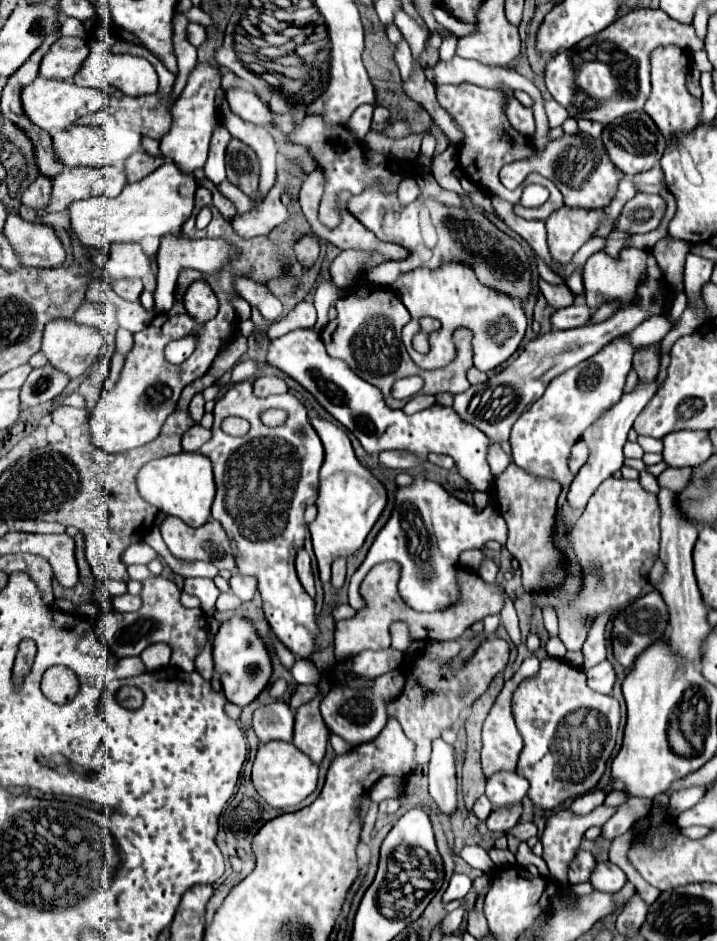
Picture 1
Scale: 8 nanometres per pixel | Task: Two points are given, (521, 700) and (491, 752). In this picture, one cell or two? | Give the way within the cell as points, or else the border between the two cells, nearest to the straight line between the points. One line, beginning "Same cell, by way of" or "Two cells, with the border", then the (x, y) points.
Two cells, with the border (516, 771), (517, 763), (524, 747), (524, 741), (514, 720), (511, 707), (512, 694), (524, 680), (533, 678), (539, 672), (540, 660)

